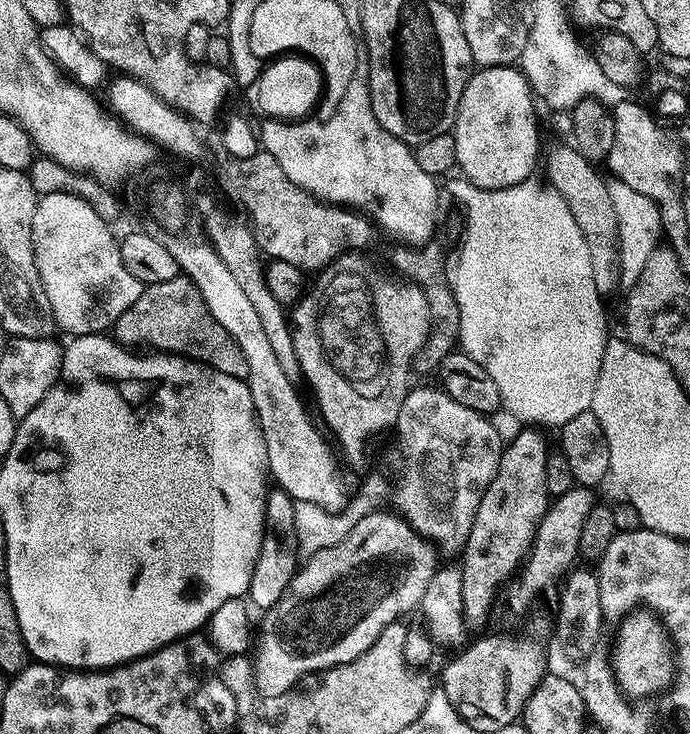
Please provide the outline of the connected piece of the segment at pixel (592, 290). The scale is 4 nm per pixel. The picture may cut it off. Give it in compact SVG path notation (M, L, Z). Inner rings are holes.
M463 178L457 180L452 192L468 207L468 221L456 257L446 271L458 304L459 351L490 374L510 415L528 426L563 426L591 409L594 382L598 382L602 354L610 338L602 293L594 286L586 238L582 238L570 206L551 186L544 189L532 178L509 188L478 188Z

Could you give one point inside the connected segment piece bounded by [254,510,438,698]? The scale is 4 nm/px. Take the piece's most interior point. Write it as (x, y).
(340, 599)

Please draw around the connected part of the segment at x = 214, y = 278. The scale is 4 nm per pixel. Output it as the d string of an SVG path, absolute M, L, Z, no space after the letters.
M187 230L184 240L176 240L166 232L158 236L162 246L174 256L177 269L196 287L206 310L238 343L246 357L247 386L251 390L256 420L266 442L269 475L277 487L295 501L312 502L331 513L343 510L348 501L338 466L327 444L310 422L296 392L295 383L284 375L253 304L246 298L240 284L230 274L229 267L215 252L203 231Z

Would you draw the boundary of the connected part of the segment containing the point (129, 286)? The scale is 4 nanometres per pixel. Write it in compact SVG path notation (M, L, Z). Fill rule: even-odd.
M40 196L36 211L34 258L57 325L72 338L107 333L145 290L145 285L126 270L117 237L112 237L113 229L76 196ZM48 211L60 212L60 216L44 216Z

